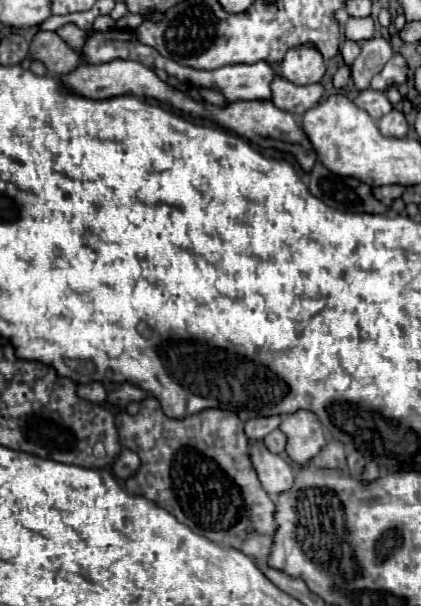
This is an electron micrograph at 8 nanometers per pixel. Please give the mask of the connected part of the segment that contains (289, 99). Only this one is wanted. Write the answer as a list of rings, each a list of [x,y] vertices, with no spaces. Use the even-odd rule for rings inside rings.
[[[276,76],[272,82],[272,102],[296,118],[306,110],[314,108],[324,96],[324,86],[320,82],[308,86],[296,86],[282,76]]]

